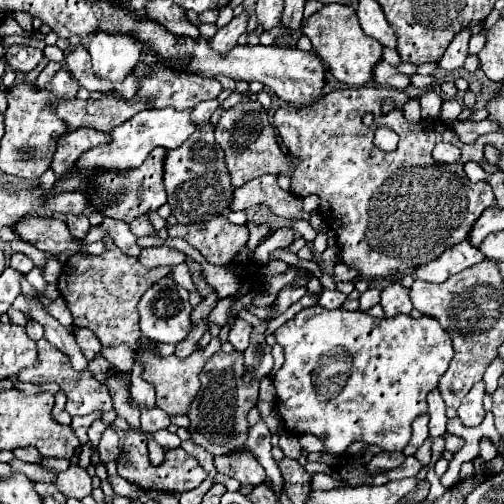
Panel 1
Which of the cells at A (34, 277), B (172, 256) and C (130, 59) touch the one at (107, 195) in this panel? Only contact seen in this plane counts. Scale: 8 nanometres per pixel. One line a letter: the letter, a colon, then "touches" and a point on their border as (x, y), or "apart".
A: apart
B: apart
C: apart

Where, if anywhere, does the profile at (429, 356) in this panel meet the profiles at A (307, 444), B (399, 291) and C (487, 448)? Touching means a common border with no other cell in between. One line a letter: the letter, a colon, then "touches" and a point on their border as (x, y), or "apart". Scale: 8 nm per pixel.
A: touches (316, 436)
B: touches (397, 314)
C: apart

